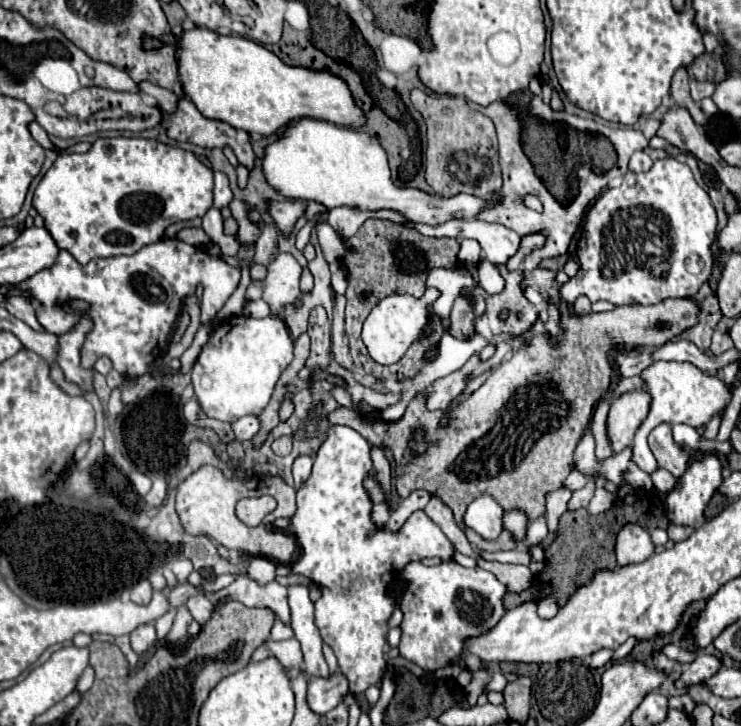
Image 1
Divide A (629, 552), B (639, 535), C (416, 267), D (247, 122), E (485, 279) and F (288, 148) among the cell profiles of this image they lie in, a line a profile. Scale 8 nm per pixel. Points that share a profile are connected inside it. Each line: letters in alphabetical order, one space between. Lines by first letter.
A B
C
D
E
F

